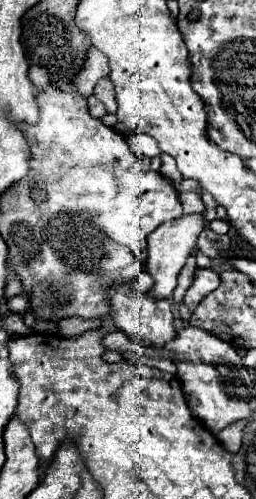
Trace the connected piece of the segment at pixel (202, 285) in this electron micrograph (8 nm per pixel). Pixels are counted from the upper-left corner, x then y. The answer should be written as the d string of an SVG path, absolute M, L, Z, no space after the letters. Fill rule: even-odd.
M198 270L196 272L196 278L192 282L192 286L186 290L186 296L184 296L184 304L194 310L198 304L200 304L200 298L204 298L204 294L210 294L212 288L210 286L218 286L218 272L214 270Z

